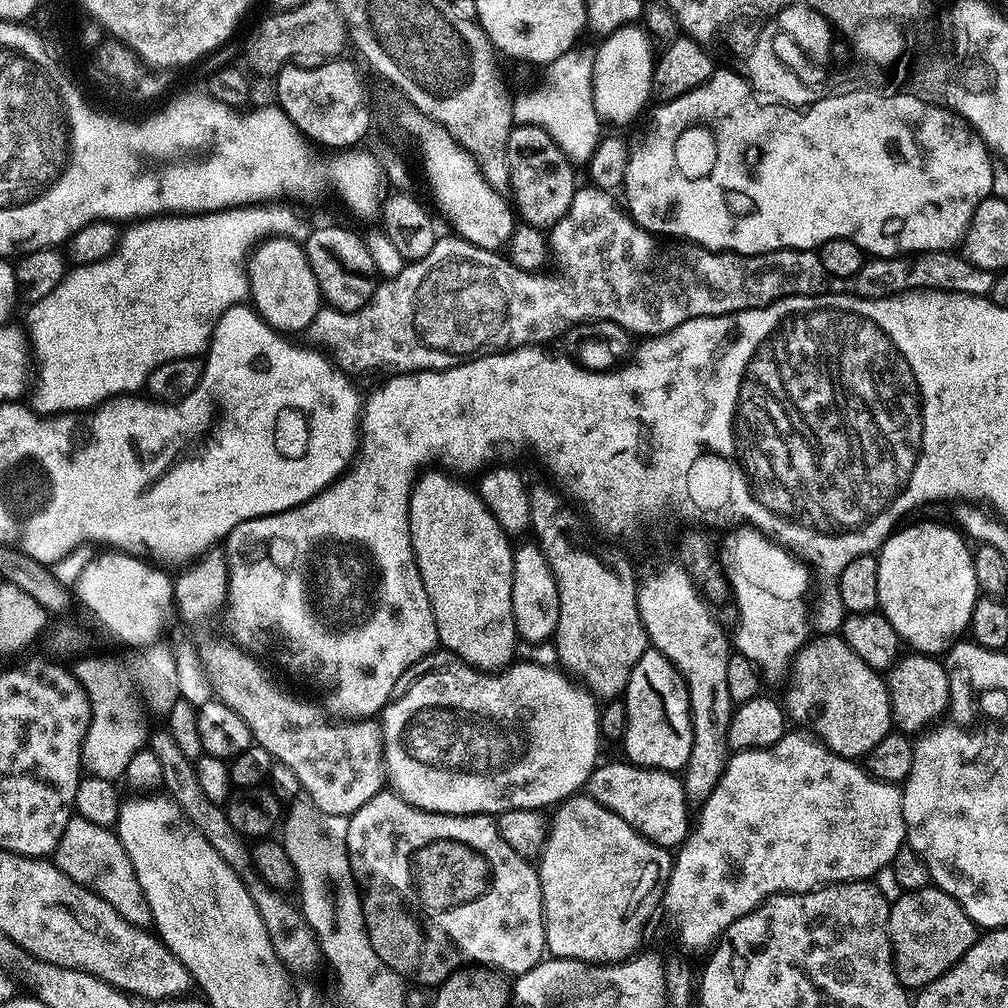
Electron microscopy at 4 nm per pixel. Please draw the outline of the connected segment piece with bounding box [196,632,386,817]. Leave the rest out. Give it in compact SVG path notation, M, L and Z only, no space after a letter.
M204 632L196 640L196 652L200 655L200 664L204 667L204 672L208 675L208 680L212 683L215 699L221 704L225 704L234 710L234 714L238 714L238 718L242 718L242 722L246 722L246 726L250 730L255 747L266 750L271 754L273 761L278 764L290 766L290 770L294 770L294 774L298 774L298 782L300 783L303 795L312 801L314 807L319 811L325 812L328 815L338 815L350 817L359 808L366 806L366 802L370 802L370 798L374 798L374 794L385 791L386 788L386 767L384 756L384 729L375 719L372 718L340 718L344 720L331 720L322 709L316 704L311 704L308 700L299 700L292 692L287 692L254 657L248 652L243 652L238 645L232 640L219 640L216 636L211 636L210 633Z

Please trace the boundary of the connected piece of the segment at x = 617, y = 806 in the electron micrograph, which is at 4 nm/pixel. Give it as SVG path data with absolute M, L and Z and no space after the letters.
M631 762L623 763L601 763L597 766L588 779L587 795L606 806L606 810L618 814L622 822L641 832L659 848L679 849L690 833L690 800L685 793L681 777L671 772L662 772L658 768L641 768Z

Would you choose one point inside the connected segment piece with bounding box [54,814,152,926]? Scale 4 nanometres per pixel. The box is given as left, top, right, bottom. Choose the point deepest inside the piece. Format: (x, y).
(92, 855)

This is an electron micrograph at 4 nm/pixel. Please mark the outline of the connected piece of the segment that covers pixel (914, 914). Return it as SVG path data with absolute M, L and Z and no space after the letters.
M927 886L916 891L905 891L903 896L890 904L888 910L888 936L892 940L892 963L896 966L896 976L905 988L909 990L919 990L927 986L930 982L934 982L940 976L948 976L949 973L955 969L956 963L958 963L958 961L960 961L970 950L970 946L974 946L976 944L978 939L978 925L968 917L966 910L962 910L960 903L950 894L946 894L940 888L935 886Z

